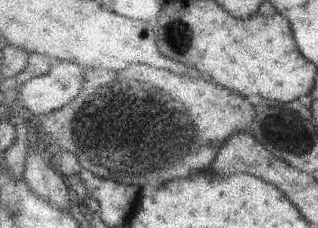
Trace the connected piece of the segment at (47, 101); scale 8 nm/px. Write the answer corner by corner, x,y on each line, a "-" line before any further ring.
56,60
51,70
22,84
19,94
21,109
38,119
51,114
77,98
85,86
85,72
74,62

